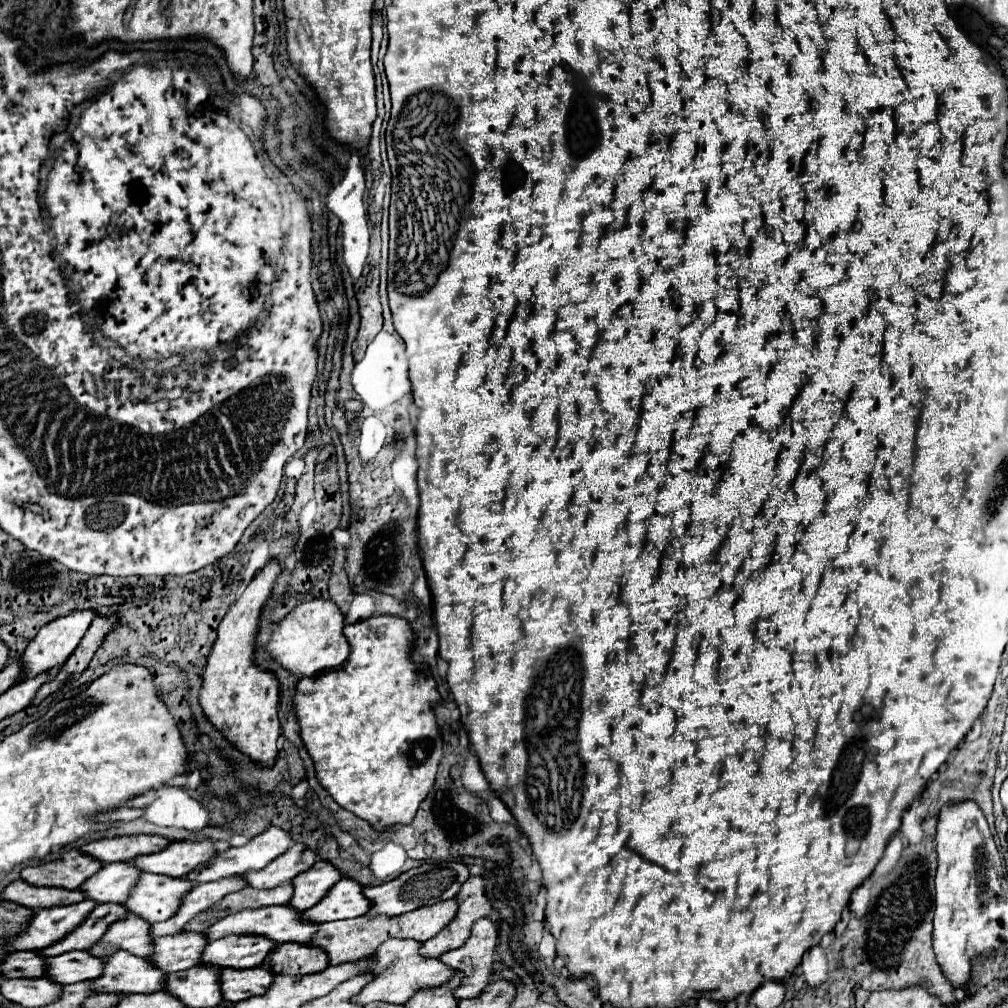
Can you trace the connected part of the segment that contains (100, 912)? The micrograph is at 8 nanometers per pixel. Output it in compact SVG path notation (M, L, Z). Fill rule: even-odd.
M100 904L94 908L94 912L74 930L70 932L66 938L62 938L60 942L48 946L44 950L44 956L58 956L70 950L90 950L108 930L108 926L112 926L116 920L126 918L128 910L124 910L122 904Z

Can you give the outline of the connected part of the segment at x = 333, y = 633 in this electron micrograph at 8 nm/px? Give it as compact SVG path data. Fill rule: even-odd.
M308 600L298 604L290 614L286 614L278 630L272 634L266 650L292 674L318 676L320 672L340 666L348 654L350 644L344 638L344 614L330 600Z

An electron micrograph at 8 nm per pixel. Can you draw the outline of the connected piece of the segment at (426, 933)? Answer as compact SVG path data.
M452 898L452 900L440 902L436 906L420 906L412 912L406 912L400 916L376 916L376 918L360 916L360 918L350 918L344 922L324 922L310 944L322 946L328 952L332 966L342 964L342 962L360 960L368 954L374 954L374 950L390 938L416 938L416 940L424 942L424 940L436 936L444 926L448 926L448 922L452 922L452 918L456 916L456 906L458 906L458 902L456 902L456 898Z

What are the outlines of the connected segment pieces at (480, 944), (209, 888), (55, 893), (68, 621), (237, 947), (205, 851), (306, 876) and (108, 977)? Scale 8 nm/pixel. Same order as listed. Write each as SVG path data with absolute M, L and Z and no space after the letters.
M484 918L474 924L472 934L462 948L444 952L440 956L440 960L450 968L464 972L456 998L476 998L490 984L498 940L500 922Z
M228 876L228 878L214 880L214 882L196 884L196 888L192 888L192 892L188 892L184 896L184 902L180 904L180 910L176 912L176 916L172 916L166 922L156 922L150 928L150 934L152 936L178 934L196 914L202 914L204 910L208 910L216 902L220 902L220 898L224 898L236 890L244 890L246 886L248 886L248 882L242 876Z
M16 880L2 892L2 898L28 908L54 908L54 906L68 906L68 904L80 902L86 898L86 894L80 888L76 890L54 888L54 886L38 888L24 880Z
M74 610L72 614L64 616L64 618L56 618L52 622L48 622L48 626L42 626L42 630L36 634L36 638L28 644L28 648L24 650L24 680L38 676L54 666L60 666L68 660L68 656L74 652L74 648L80 644L80 640L84 638L84 634L88 632L90 622L96 618L96 610Z
M232 934L232 938L210 942L204 950L202 964L214 964L220 968L262 966L276 944L278 942L272 942L272 938L256 938L256 934Z
M204 838L204 840L194 840L194 842L190 840L172 842L172 846L168 846L166 850L140 856L134 862L140 870L180 878L214 856L216 856L214 842L210 838Z
M326 860L316 862L310 870L298 874L292 880L294 896L290 900L290 906L294 906L300 912L316 906L316 902L320 902L320 898L324 898L324 894L328 894L328 890L340 878L342 878L342 872L334 864Z
M126 950L108 958L102 976L96 980L98 992L122 992L122 994L150 994L164 990L164 974L158 966L152 966L148 958L136 958Z

